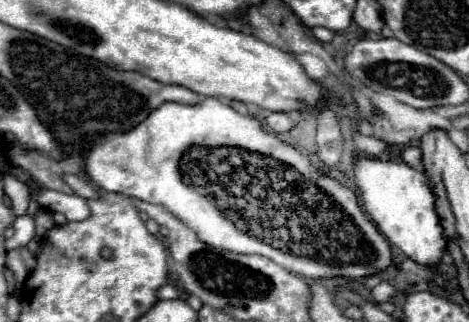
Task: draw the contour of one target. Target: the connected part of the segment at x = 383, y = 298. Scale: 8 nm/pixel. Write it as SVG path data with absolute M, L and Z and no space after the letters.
M382 281L380 285L376 285L376 287L372 289L372 299L374 299L376 303L386 303L386 301L392 299L392 295L394 295L394 287L392 287L390 283L386 283L386 281Z

